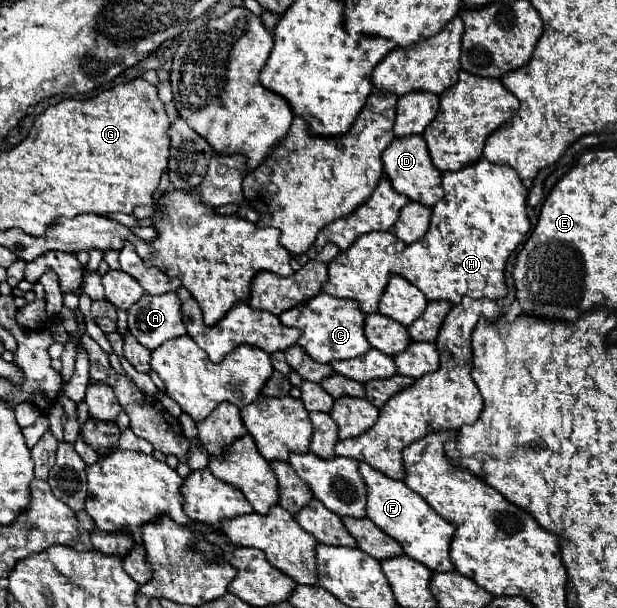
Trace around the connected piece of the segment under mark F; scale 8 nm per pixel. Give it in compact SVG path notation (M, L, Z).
M361 462L359 472L367 484L367 516L393 540L403 546L403 552L435 572L455 570L449 558L449 544L455 532L455 524L443 520L419 494L407 488L403 482L387 478L369 464Z

